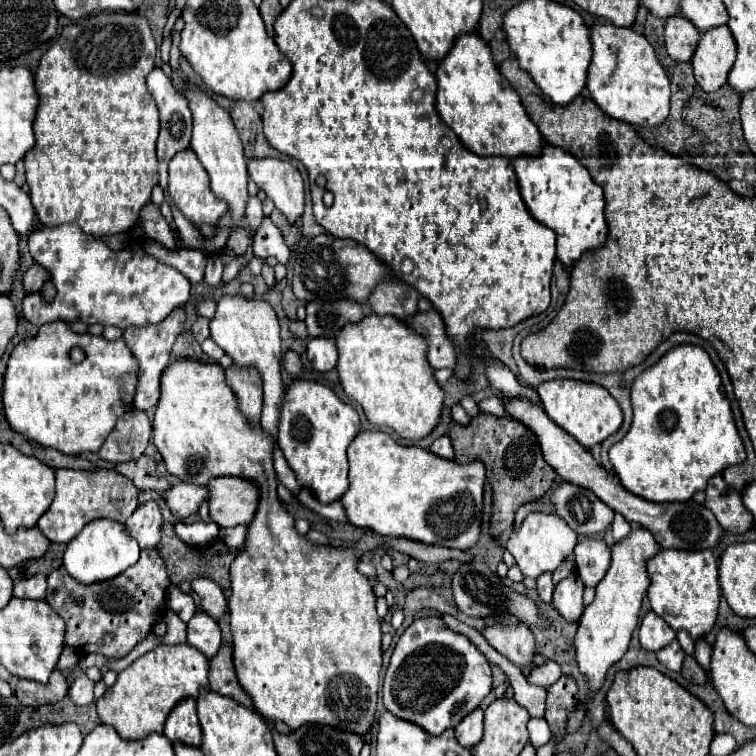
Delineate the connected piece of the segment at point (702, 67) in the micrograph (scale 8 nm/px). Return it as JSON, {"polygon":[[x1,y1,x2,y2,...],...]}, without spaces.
{"polygon":[[717,26,707,30,701,36,695,56,691,60,697,84,705,92,719,90,727,82,735,58,737,46,733,42,733,34,729,34,729,28]]}

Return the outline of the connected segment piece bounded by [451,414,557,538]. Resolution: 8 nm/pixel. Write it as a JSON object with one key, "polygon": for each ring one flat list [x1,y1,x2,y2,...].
{"polygon":[[479,414,471,418,469,426,451,426,451,442,455,444,455,462,483,462,487,480,493,486,491,506,491,536,499,536,513,526,515,512,533,500,539,500,555,482,555,470,543,460,537,438,527,426,513,418,493,418,491,414]]}

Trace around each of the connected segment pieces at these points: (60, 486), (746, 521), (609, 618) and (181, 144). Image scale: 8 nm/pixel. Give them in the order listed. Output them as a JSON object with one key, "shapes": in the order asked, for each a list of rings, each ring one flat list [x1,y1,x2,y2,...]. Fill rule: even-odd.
{"shapes":[[[55,470,55,498,51,508,39,518,37,528,51,540,51,542,69,542,81,528,97,518,109,518,117,522,125,522,133,510,139,506,137,496,139,490,133,482,115,470]],[[713,476,705,490,707,508,715,514,719,526,731,534,743,534,753,526,753,516,745,510,741,494,725,484,721,476]],[[635,528,625,540,613,546,611,566,595,588,597,590,595,600,589,606,585,606,573,644,575,644,575,660,579,672,583,674,591,694,595,694,603,686,607,670,613,664,617,664,627,652,631,634,637,626,643,594,647,592,651,582,647,572,647,560,651,560,657,552,659,544,653,538,653,534,649,534,649,530,645,528]],[[155,68,155,70,147,76,147,88,149,88,149,92,153,94,153,98,155,98,155,102,157,102,159,116,161,116,161,132,159,132,159,140,157,140,159,186,161,186,163,192,165,192,165,200,167,200,169,204,173,204,173,200,171,200,171,196,169,196,169,190,167,190,167,164,169,164,169,160,171,160,177,152,185,150,185,148,189,146,189,142,191,142,191,126,193,126,193,122,191,122,191,110,189,110,187,100,185,100,181,94,177,94,177,90,171,86,171,80,167,78,167,74,165,74,161,68]]]}

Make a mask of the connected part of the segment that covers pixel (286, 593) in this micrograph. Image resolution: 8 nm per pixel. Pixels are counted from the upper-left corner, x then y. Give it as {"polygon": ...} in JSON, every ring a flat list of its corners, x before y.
{"polygon":[[175,360,163,372,161,398,153,420,153,440,167,470,183,482,205,486,215,476,241,476,255,482,261,490,261,504,247,526,243,550,230,566,231,596,228,598,235,672,257,712,265,720,285,722,291,730,317,722,367,736,375,720,383,633,375,612,373,588,357,570,361,558,357,546,335,548,313,544,295,530,295,518,277,496,273,438,261,430,261,424,249,426,249,422,245,422,221,366]]}

